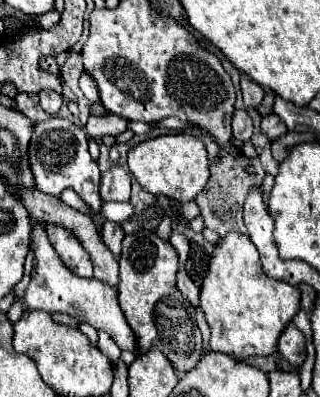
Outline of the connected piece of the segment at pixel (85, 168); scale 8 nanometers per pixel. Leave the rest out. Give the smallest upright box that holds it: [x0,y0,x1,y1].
[29,116,105,236]

